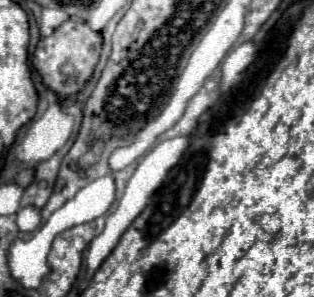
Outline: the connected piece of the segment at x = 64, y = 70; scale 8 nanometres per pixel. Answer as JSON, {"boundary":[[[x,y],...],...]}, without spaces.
{"boundary":[[[69,18],[51,36],[39,40],[35,54],[33,54],[33,64],[39,70],[43,82],[53,92],[57,92],[61,100],[77,98],[77,94],[81,94],[83,86],[91,78],[95,64],[99,62],[101,48],[103,48],[101,32],[91,30],[89,24],[79,18]]]}

